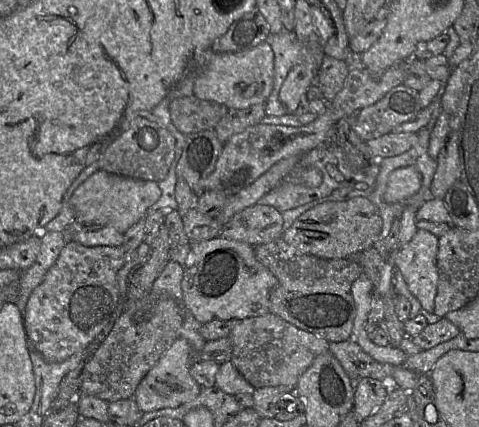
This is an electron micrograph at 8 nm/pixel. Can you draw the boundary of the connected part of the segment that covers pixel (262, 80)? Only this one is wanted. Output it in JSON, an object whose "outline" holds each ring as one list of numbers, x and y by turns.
{"outline":[[266,42,237,53,214,53,204,73,196,77,194,95,206,101,225,105,228,109,245,109,255,104,265,103,273,90,274,52]]}

